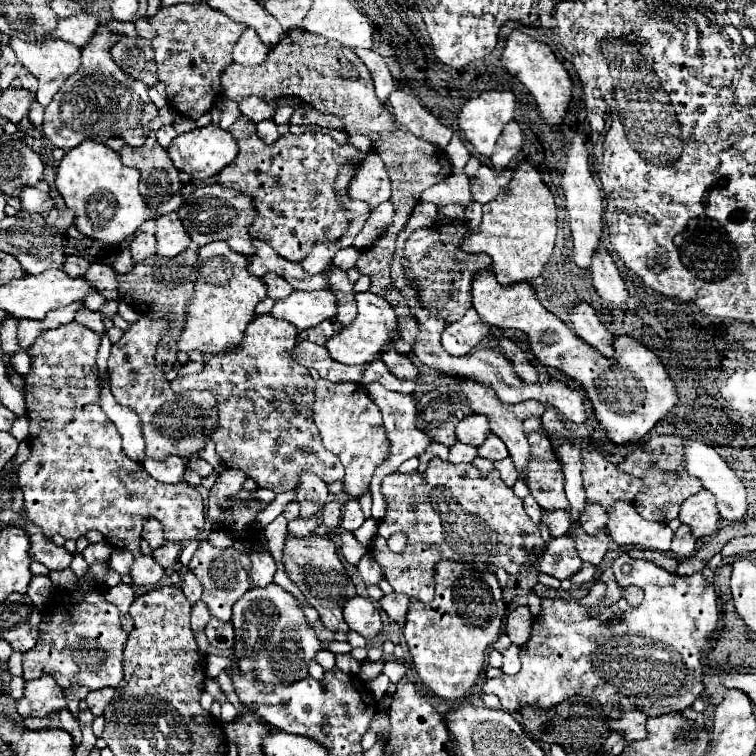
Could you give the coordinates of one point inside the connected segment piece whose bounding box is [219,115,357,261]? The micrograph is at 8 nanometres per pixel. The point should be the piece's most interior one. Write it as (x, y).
(290, 181)

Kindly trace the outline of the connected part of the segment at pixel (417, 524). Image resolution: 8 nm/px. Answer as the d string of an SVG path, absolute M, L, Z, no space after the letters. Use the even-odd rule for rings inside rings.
M433 457L427 465L425 473L393 473L387 475L381 483L381 495L387 501L387 511L379 521L377 533L373 537L373 543L369 547L371 557L379 563L379 567L385 573L385 579L391 583L391 587L397 593L405 593L411 599L429 603L433 601L435 593L435 565L439 559L455 559L471 563L483 571L497 571L503 567L509 575L517 575L525 563L529 563L531 551L535 547L543 547L545 541L541 539L541 533L537 531L537 525L525 515L523 501L515 497L513 489L509 489L501 479L481 477L481 471L471 463L451 465L441 461L439 457ZM395 533L407 535L407 545L401 553L393 553L387 547L387 539Z

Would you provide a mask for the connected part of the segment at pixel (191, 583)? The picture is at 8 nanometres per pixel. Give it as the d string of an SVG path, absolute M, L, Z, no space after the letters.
M187 571L187 573L183 573L183 577L181 577L181 591L185 593L185 597L191 601L191 603L195 603L195 601L199 601L201 599L201 583L199 583L199 579L191 573L191 571Z

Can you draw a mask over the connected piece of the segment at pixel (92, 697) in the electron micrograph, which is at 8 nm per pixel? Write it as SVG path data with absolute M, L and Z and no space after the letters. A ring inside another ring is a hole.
M97 689L97 691L89 691L89 695L87 695L87 705L89 705L89 711L93 713L93 715L103 715L103 709L105 709L105 705L111 701L111 697L113 697L113 689Z

